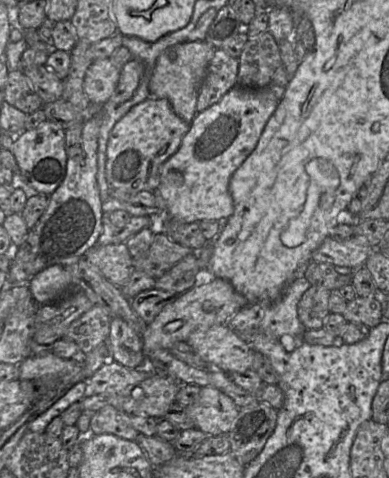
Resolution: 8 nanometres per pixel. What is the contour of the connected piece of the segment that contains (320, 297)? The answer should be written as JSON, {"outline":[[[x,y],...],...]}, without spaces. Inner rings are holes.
{"outline":[[[312,285],[302,296],[298,305],[298,316],[307,330],[321,329],[330,314],[329,298],[331,291]]]}

